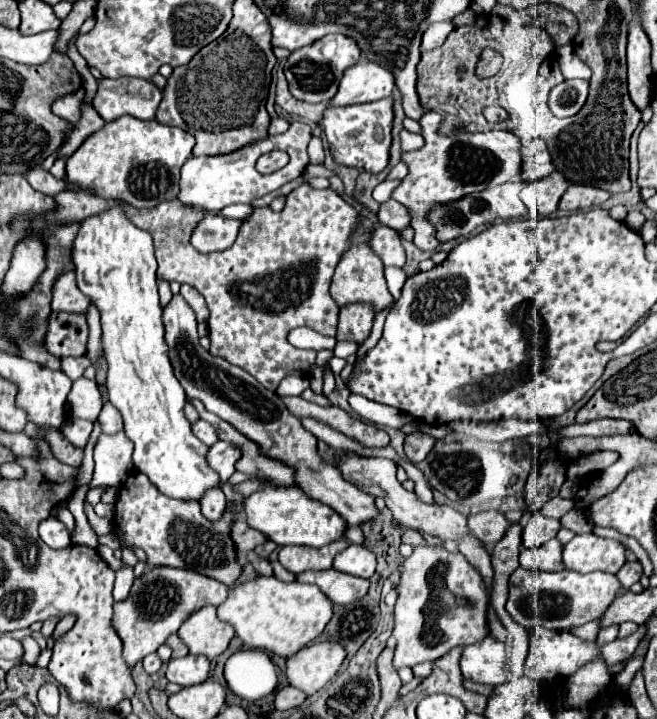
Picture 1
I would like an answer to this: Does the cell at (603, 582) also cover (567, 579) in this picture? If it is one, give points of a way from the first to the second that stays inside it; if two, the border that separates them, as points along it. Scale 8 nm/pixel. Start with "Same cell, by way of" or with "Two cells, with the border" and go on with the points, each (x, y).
Same cell, by way of (585, 585)

